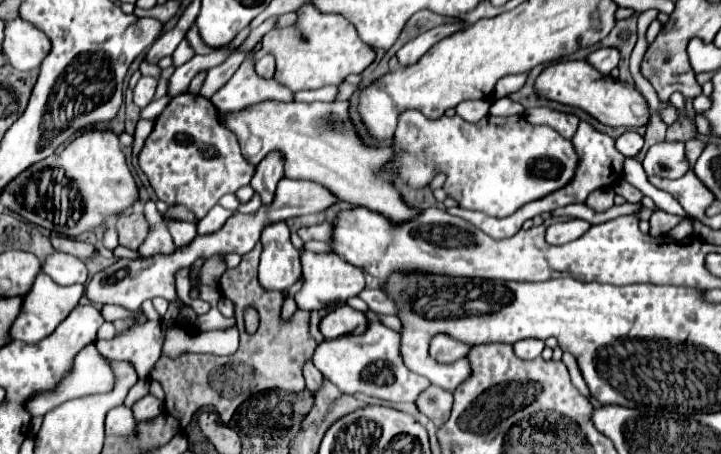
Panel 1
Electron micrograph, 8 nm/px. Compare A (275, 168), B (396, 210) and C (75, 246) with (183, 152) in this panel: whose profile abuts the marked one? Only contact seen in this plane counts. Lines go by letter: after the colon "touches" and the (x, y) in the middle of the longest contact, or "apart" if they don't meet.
A: touches (252, 175)
B: touches (239, 146)
C: apart

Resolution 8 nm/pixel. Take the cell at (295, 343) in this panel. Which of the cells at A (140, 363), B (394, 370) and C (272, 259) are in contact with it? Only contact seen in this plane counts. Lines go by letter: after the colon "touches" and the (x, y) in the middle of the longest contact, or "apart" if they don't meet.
A: touches (155, 362)
B: touches (314, 351)
C: touches (257, 273)

